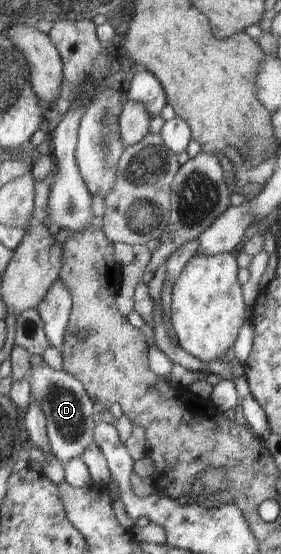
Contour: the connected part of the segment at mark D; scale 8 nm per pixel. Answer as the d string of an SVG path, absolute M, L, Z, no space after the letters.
M32 366L27 373L30 396L35 398L46 416L47 436L52 453L62 462L80 458L89 444L93 444L95 427L98 425L94 411L95 402L77 378L65 371L48 366Z

